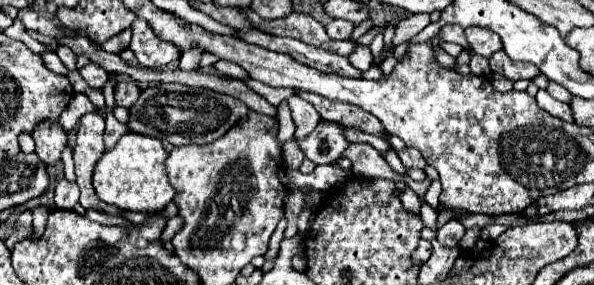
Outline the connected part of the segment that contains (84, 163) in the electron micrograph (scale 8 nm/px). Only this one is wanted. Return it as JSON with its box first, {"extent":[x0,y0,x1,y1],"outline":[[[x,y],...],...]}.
{"extent":[73,111,119,215],"outline":[[[93,111],[93,113],[87,113],[81,117],[79,131],[77,131],[77,145],[73,149],[77,185],[81,189],[79,203],[83,205],[83,209],[97,209],[97,211],[103,211],[109,215],[117,215],[119,209],[99,201],[99,197],[95,195],[93,185],[91,185],[93,167],[105,151],[103,131],[105,131],[105,119],[101,117],[101,113]]]}

